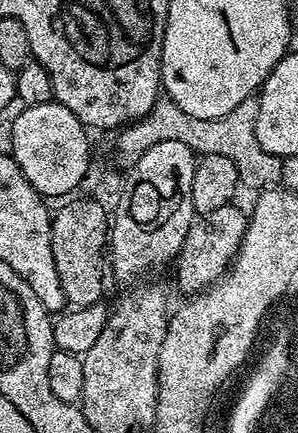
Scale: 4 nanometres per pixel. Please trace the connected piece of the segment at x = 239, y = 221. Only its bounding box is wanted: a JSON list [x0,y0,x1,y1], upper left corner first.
[177,203,248,295]

